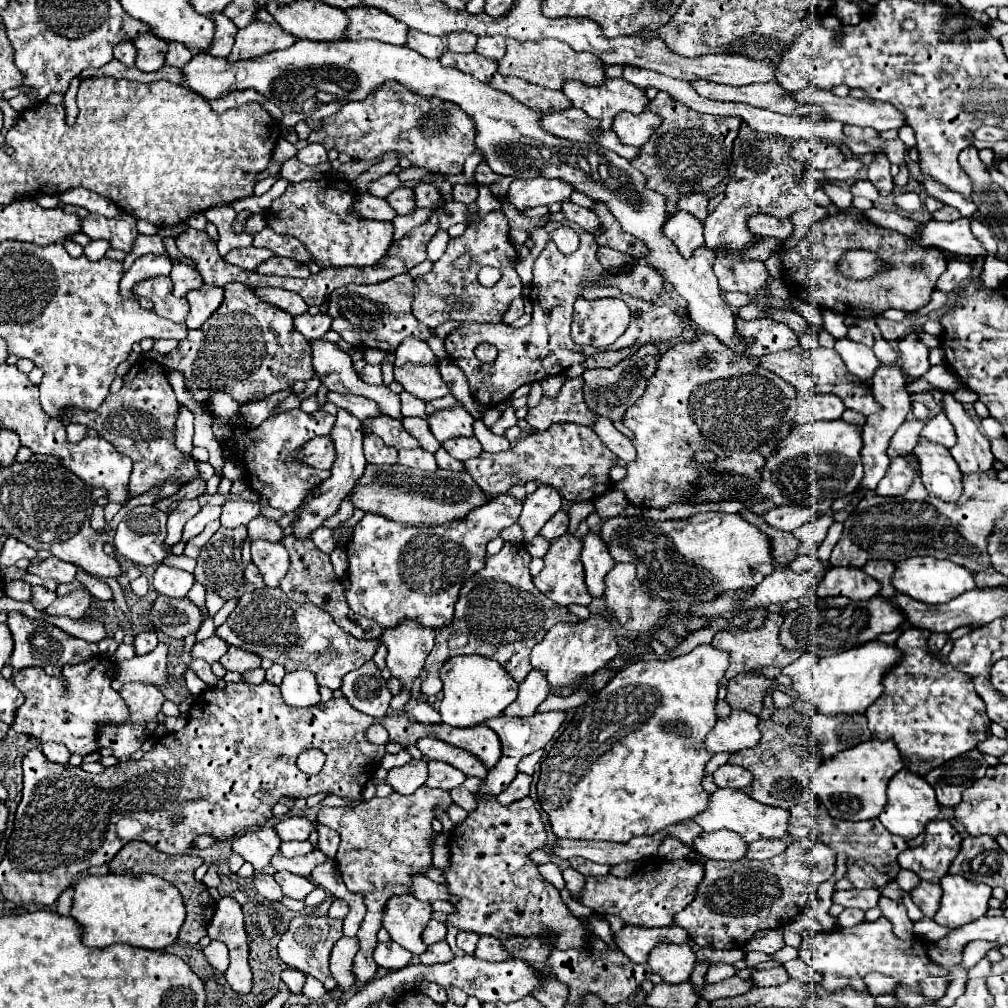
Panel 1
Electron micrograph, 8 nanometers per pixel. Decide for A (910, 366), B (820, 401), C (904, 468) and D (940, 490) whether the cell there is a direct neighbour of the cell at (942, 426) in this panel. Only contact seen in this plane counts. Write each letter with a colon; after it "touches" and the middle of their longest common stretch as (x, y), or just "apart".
A: apart
B: apart
C: apart
D: touches (935, 441)

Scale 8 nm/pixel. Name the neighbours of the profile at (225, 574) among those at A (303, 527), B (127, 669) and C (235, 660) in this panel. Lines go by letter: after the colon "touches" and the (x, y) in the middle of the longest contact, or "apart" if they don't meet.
A: apart
B: apart
C: apart

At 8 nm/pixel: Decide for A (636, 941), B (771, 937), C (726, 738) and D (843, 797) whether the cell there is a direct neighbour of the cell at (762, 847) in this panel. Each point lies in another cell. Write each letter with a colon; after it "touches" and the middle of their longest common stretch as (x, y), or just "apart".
A: apart
B: apart
C: apart
D: apart

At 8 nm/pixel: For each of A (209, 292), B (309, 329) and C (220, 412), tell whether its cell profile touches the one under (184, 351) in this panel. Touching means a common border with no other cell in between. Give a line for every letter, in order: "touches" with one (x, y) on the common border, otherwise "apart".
A: touches (212, 312)
B: touches (299, 332)
C: touches (228, 395)

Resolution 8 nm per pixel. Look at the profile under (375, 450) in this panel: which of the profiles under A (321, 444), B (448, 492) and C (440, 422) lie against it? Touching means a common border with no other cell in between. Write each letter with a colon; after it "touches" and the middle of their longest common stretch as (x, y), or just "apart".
A: apart
B: touches (382, 464)
C: apart

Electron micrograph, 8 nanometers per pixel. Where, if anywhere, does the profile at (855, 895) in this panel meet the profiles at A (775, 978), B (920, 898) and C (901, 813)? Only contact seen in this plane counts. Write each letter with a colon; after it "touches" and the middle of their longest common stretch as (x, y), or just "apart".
A: apart
B: apart
C: apart

